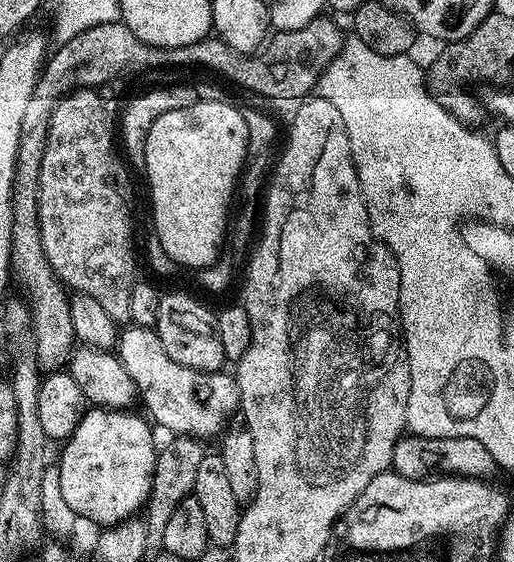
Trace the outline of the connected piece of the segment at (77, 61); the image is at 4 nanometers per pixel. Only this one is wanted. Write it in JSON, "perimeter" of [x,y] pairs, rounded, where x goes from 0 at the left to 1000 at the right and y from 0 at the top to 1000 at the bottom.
{"perimeter":[[[235,37],[179,44],[179,52],[148,59],[140,73],[113,77],[107,85],[74,132],[70,158],[62,158],[62,173],[54,180],[47,210],[39,215],[33,294],[82,292],[93,230],[101,222],[101,201],[119,176],[144,162],[196,157],[196,148],[226,139],[235,126],[284,126],[290,119],[323,123],[323,105],[362,105],[362,91],[348,91],[344,84],[317,84],[311,91],[292,91],[296,80],[276,77],[272,66],[265,66],[265,59],[257,59],[257,52],[249,52]]]}

